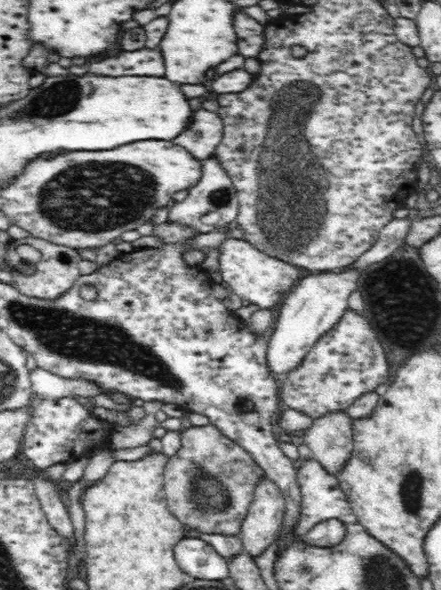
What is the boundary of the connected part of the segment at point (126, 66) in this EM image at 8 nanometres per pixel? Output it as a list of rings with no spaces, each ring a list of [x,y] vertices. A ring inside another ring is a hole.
[[[142,48],[134,52],[122,52],[114,58],[90,62],[84,66],[90,74],[98,76],[162,76],[164,60],[158,50]]]

